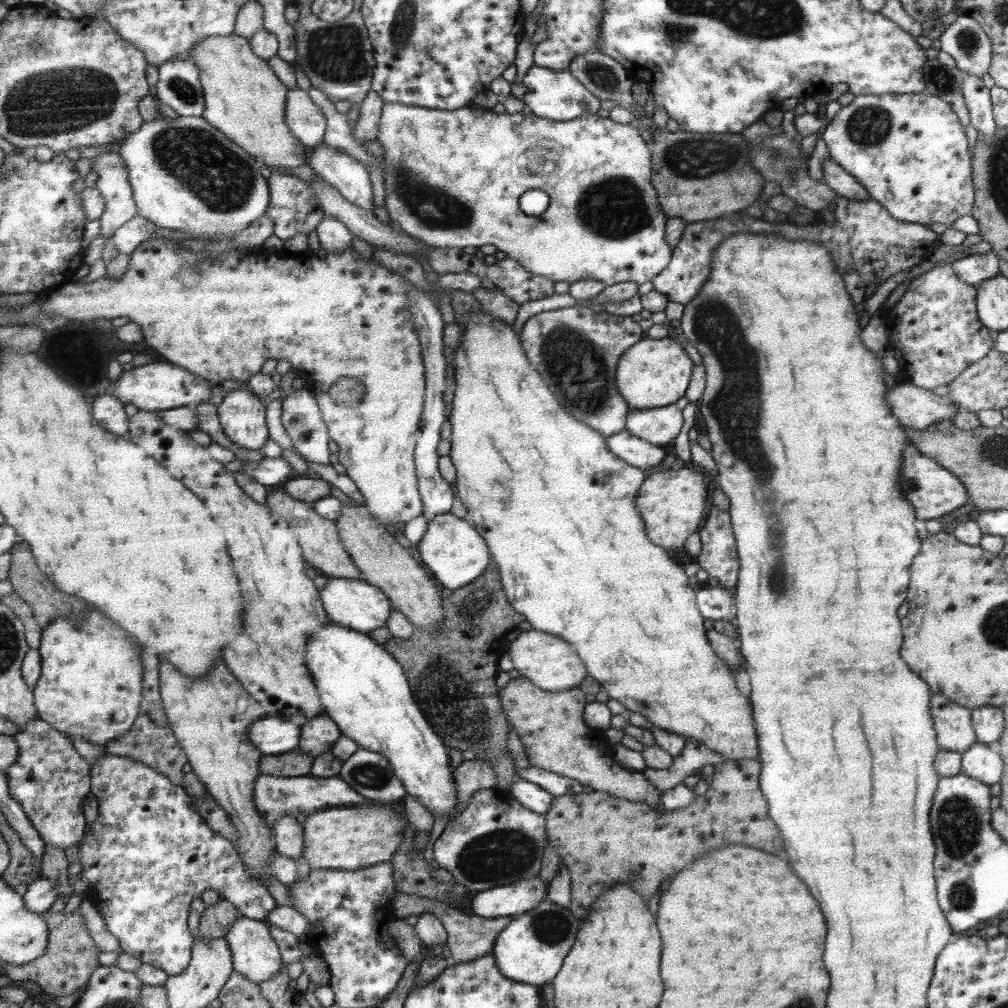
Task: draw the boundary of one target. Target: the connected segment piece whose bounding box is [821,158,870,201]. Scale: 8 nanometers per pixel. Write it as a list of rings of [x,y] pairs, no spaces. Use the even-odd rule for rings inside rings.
[[[833,159],[823,161],[822,172],[823,182],[840,197],[857,201],[870,198],[866,188],[853,178],[853,175],[847,174],[847,171],[844,171]]]

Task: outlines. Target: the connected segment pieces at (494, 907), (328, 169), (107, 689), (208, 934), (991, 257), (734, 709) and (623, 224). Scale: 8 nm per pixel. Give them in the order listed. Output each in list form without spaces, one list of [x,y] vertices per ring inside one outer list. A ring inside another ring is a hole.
[[[538,876],[533,877],[475,893],[469,902],[471,910],[468,912],[483,918],[518,916],[533,908],[539,900],[545,899],[547,892],[548,884],[544,884]]]
[[[323,142],[316,150],[311,149],[307,164],[313,172],[319,172],[327,184],[335,187],[343,198],[373,213],[373,195],[366,165],[327,147]]]
[[[89,606],[89,612],[81,622],[69,618],[57,618],[51,622],[43,629],[39,649],[42,674],[34,689],[39,718],[50,722],[69,738],[82,738],[93,744],[107,746],[111,740],[127,734],[138,716],[142,700],[143,664],[137,640],[130,637],[125,628],[113,622],[107,614],[99,612],[95,606]]]
[[[218,898],[213,906],[205,904],[199,917],[195,938],[197,940],[224,938],[237,918],[238,911],[235,910],[235,906],[225,898]]]
[[[993,250],[987,254],[955,258],[950,266],[957,279],[970,286],[979,286],[983,280],[988,280],[998,275],[999,258]]]
[[[481,309],[463,317],[463,323],[457,322],[459,327],[463,325],[464,330],[461,343],[452,355],[455,388],[452,408],[446,418],[451,426],[449,438],[451,448],[449,448],[448,456],[456,475],[453,489],[455,497],[467,510],[468,521],[479,534],[483,534],[486,548],[499,568],[503,589],[506,590],[506,598],[510,605],[514,606],[520,615],[523,615],[524,620],[533,629],[555,635],[563,639],[563,642],[570,643],[579,658],[582,659],[587,675],[597,680],[601,690],[607,693],[609,699],[618,700],[619,704],[623,704],[626,712],[641,714],[649,724],[653,724],[659,730],[689,738],[689,740],[697,740],[703,747],[723,759],[741,761],[747,757],[748,760],[756,761],[758,759],[758,737],[755,734],[751,705],[735,687],[735,679],[731,676],[731,670],[727,669],[726,663],[711,649],[710,642],[705,640],[705,628],[701,624],[702,614],[697,612],[697,606],[695,606],[695,592],[687,584],[687,576],[683,574],[679,565],[675,566],[667,558],[667,552],[659,546],[653,546],[645,538],[645,532],[643,532],[645,528],[643,528],[641,518],[637,516],[633,500],[635,500],[639,482],[643,482],[643,478],[647,476],[645,472],[649,472],[648,469],[640,470],[639,467],[623,462],[618,455],[611,454],[607,450],[606,438],[602,434],[587,426],[586,423],[579,422],[559,406],[539,373],[529,364],[526,351],[519,346],[519,340],[513,334],[512,326],[503,323],[499,318],[485,316]]]
[[[386,102],[382,106],[382,116],[379,117],[379,130],[376,141],[383,146],[383,184],[385,210],[391,221],[397,221],[399,228],[408,235],[419,239],[427,246],[436,248],[457,248],[465,246],[479,248],[483,244],[495,246],[505,256],[515,259],[520,266],[532,272],[551,279],[553,282],[567,282],[569,284],[593,280],[604,286],[615,285],[619,282],[635,282],[641,285],[651,281],[669,265],[673,250],[667,245],[665,239],[666,221],[663,210],[659,208],[658,193],[651,185],[650,154],[645,141],[637,133],[636,128],[622,125],[608,117],[599,117],[597,113],[585,112],[573,120],[555,122],[538,116],[526,116],[523,113],[509,114],[495,113],[495,110],[487,106],[471,104],[457,110],[437,110],[427,107],[405,105],[403,103]],[[539,189],[549,195],[547,208],[539,216],[521,216],[521,209],[515,206],[515,200],[521,193],[527,190]]]

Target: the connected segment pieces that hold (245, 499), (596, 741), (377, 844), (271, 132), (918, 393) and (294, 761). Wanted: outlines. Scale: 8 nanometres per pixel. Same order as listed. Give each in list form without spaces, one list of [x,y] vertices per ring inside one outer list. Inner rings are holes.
[[[139,411],[127,424],[127,438],[132,443],[138,444],[151,458],[159,462],[166,470],[179,481],[187,490],[192,491],[202,499],[207,510],[210,511],[214,522],[223,530],[227,530],[227,546],[231,546],[231,558],[235,566],[239,566],[239,578],[243,578],[243,604],[247,604],[247,626],[243,626],[239,638],[223,650],[223,660],[231,666],[231,674],[247,686],[251,698],[259,702],[265,717],[275,717],[283,722],[291,722],[300,727],[301,724],[324,714],[321,698],[313,686],[311,673],[305,666],[305,640],[315,628],[325,628],[330,622],[326,611],[322,608],[319,592],[315,592],[313,582],[305,576],[303,558],[301,558],[301,545],[298,537],[281,516],[266,505],[255,502],[240,487],[234,475],[226,472],[223,463],[211,458],[206,446],[199,446],[187,438],[189,433],[185,430],[175,430],[159,420],[156,412]]]
[[[515,677],[509,681],[505,687],[498,690],[499,702],[502,711],[506,714],[507,722],[513,725],[513,730],[517,732],[519,740],[521,740],[521,748],[530,766],[546,770],[552,774],[577,780],[581,785],[591,787],[593,791],[607,792],[607,794],[627,799],[629,802],[645,802],[649,798],[649,804],[658,804],[662,794],[654,788],[654,784],[648,782],[643,772],[635,772],[624,769],[614,761],[614,748],[609,745],[604,731],[593,732],[585,726],[583,722],[583,692],[578,687],[570,688],[561,692],[547,692],[541,690],[539,686],[535,686],[533,682],[529,682],[525,677]]]
[[[351,804],[355,808],[335,806],[306,815],[302,827],[303,853],[300,862],[309,868],[327,868],[327,870],[357,870],[387,862],[395,856],[395,851],[403,842],[404,823],[402,819],[387,809],[377,808],[375,804]],[[363,824],[363,826],[361,826]]]
[[[233,32],[229,36],[205,36],[187,51],[189,61],[193,61],[200,70],[202,96],[205,98],[201,117],[261,165],[273,170],[289,170],[305,163],[305,147],[289,133],[283,119],[285,85],[251,50],[247,38]]]
[[[905,379],[898,381],[895,387],[885,389],[884,398],[891,414],[905,429],[923,430],[943,419],[952,422],[953,413],[960,411],[945,396],[935,395]]]
[[[298,749],[274,756],[261,756],[258,769],[263,775],[275,777],[301,777],[309,775],[313,759]]]

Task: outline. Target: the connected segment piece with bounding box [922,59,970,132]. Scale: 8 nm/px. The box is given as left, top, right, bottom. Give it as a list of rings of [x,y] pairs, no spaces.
[[[927,59],[922,67],[925,93],[937,95],[946,102],[957,115],[963,132],[970,124],[969,115],[965,106],[963,94],[961,94],[961,81],[965,74],[957,68],[943,66],[937,59]]]

